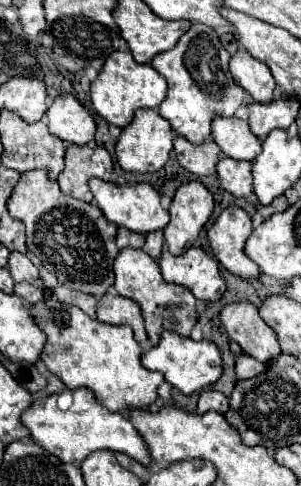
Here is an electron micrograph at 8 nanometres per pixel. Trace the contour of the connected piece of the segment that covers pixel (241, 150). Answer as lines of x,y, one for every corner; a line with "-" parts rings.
216,116
212,120
212,136
220,150
234,160
254,160
262,150
260,140
248,128
248,122
236,116

